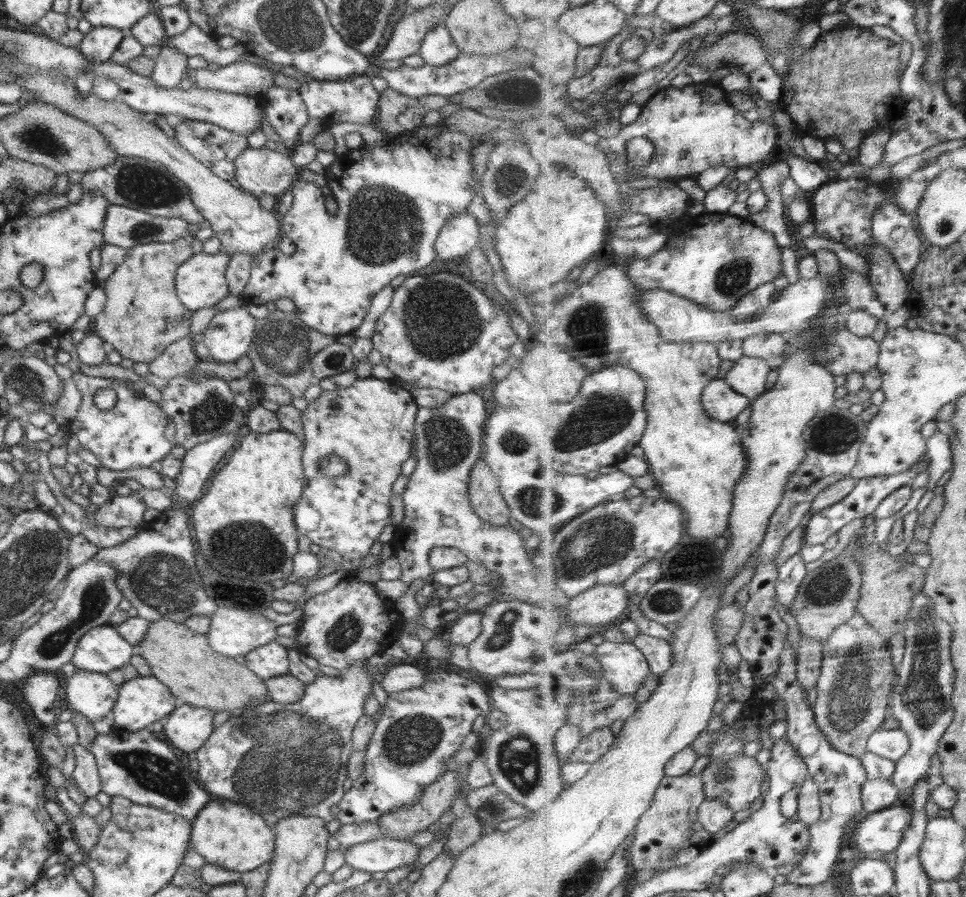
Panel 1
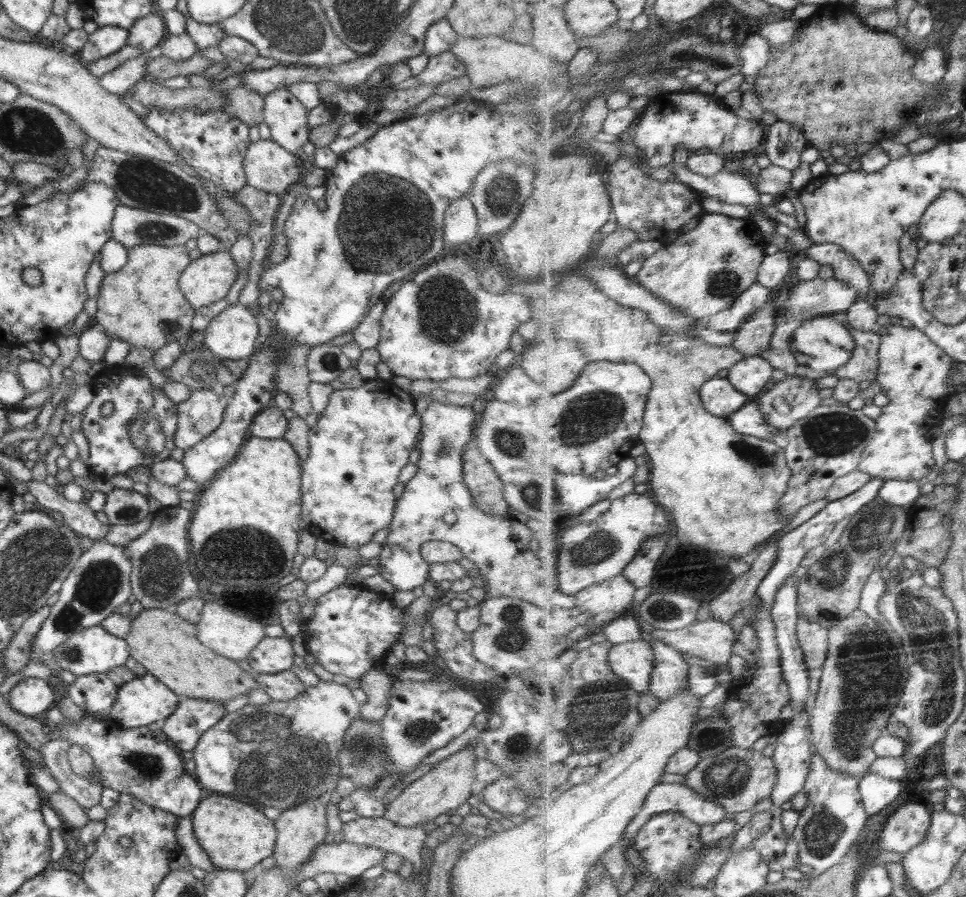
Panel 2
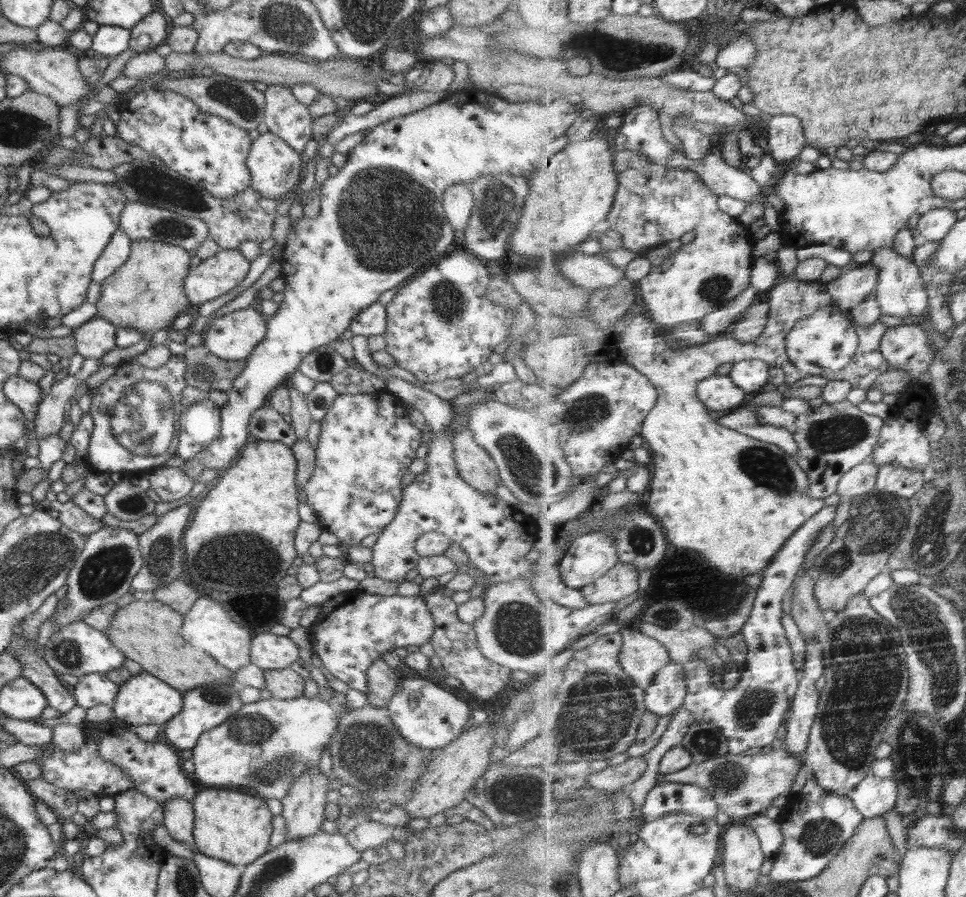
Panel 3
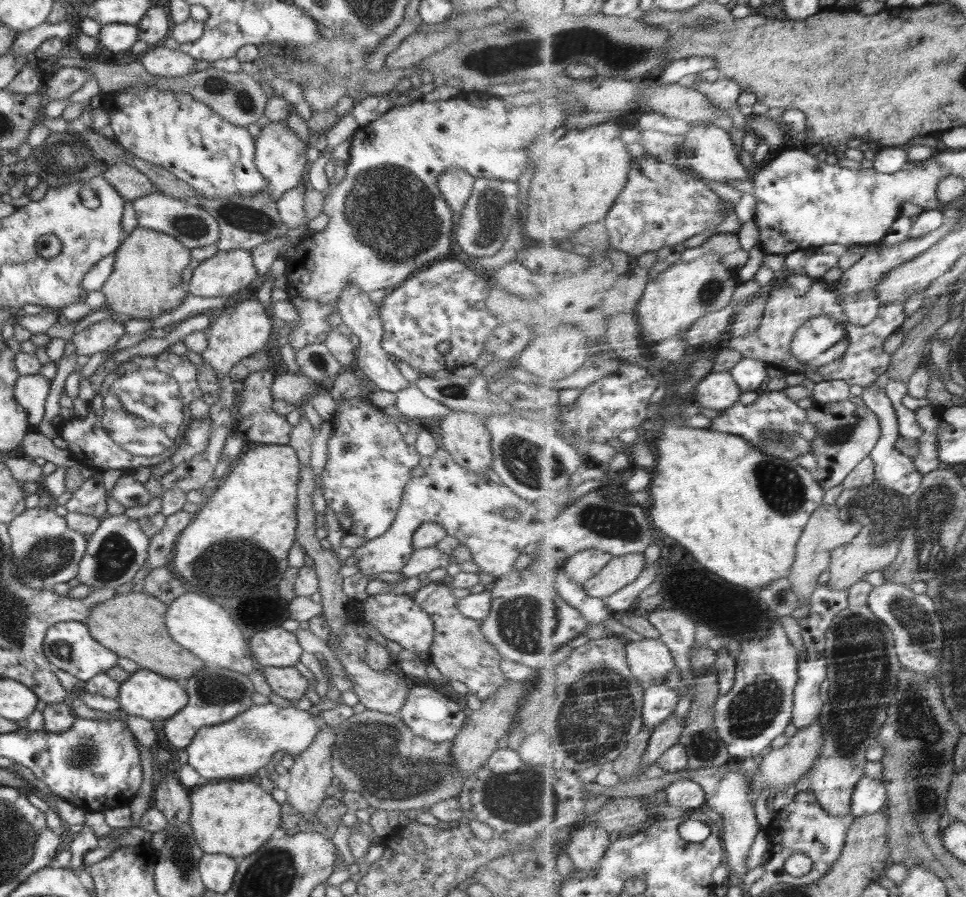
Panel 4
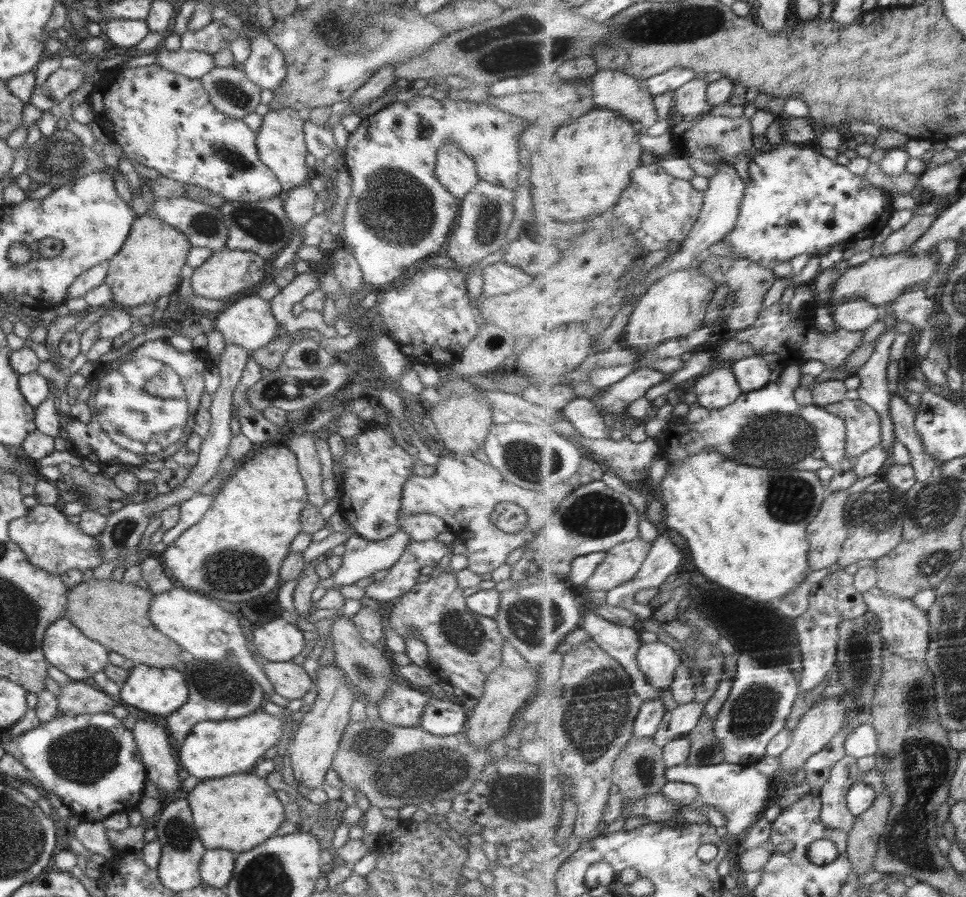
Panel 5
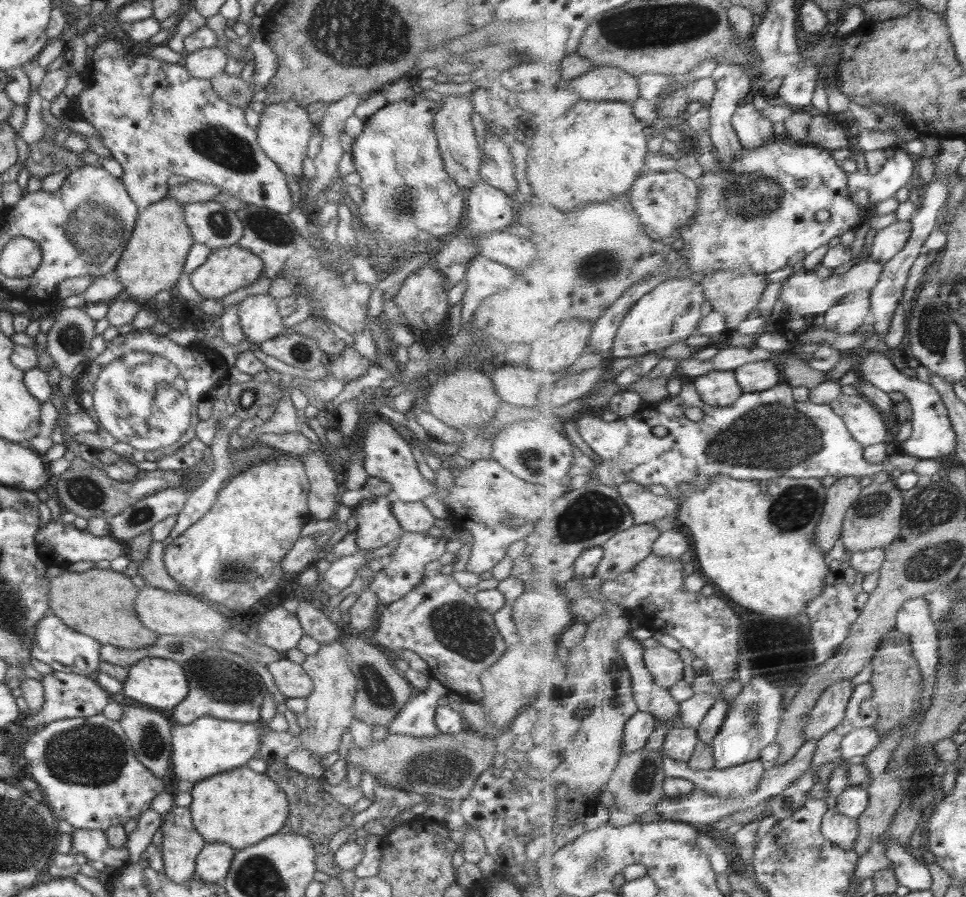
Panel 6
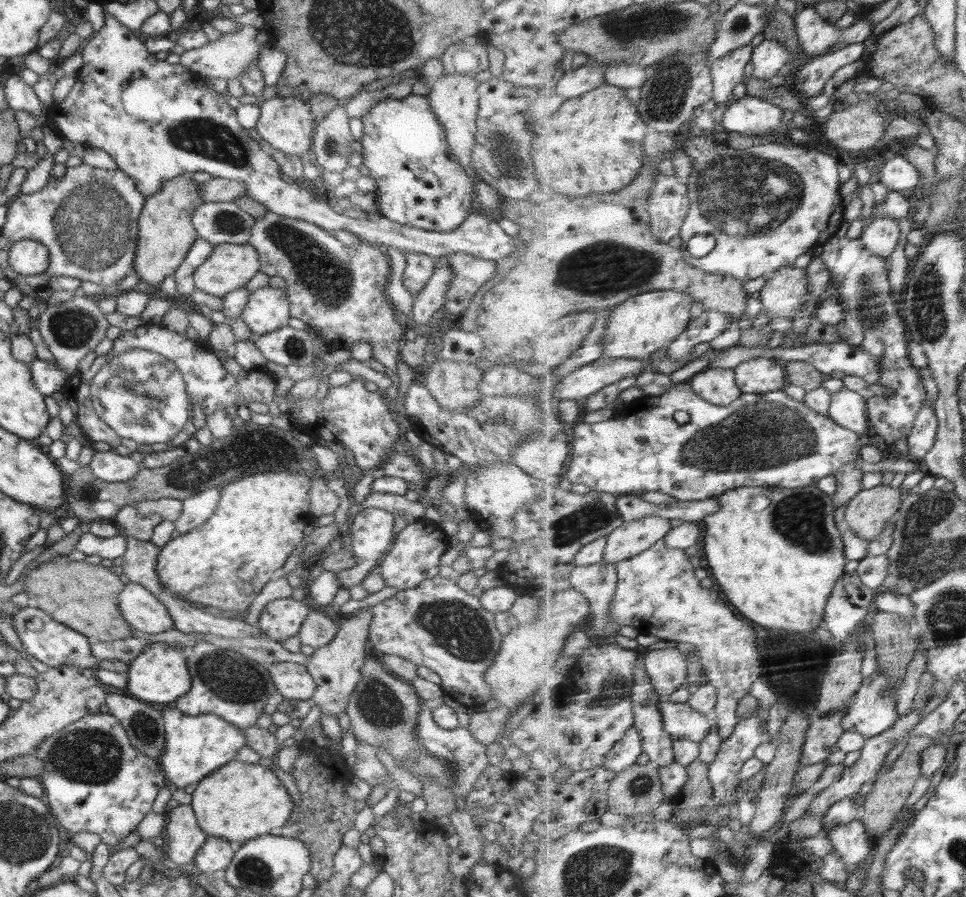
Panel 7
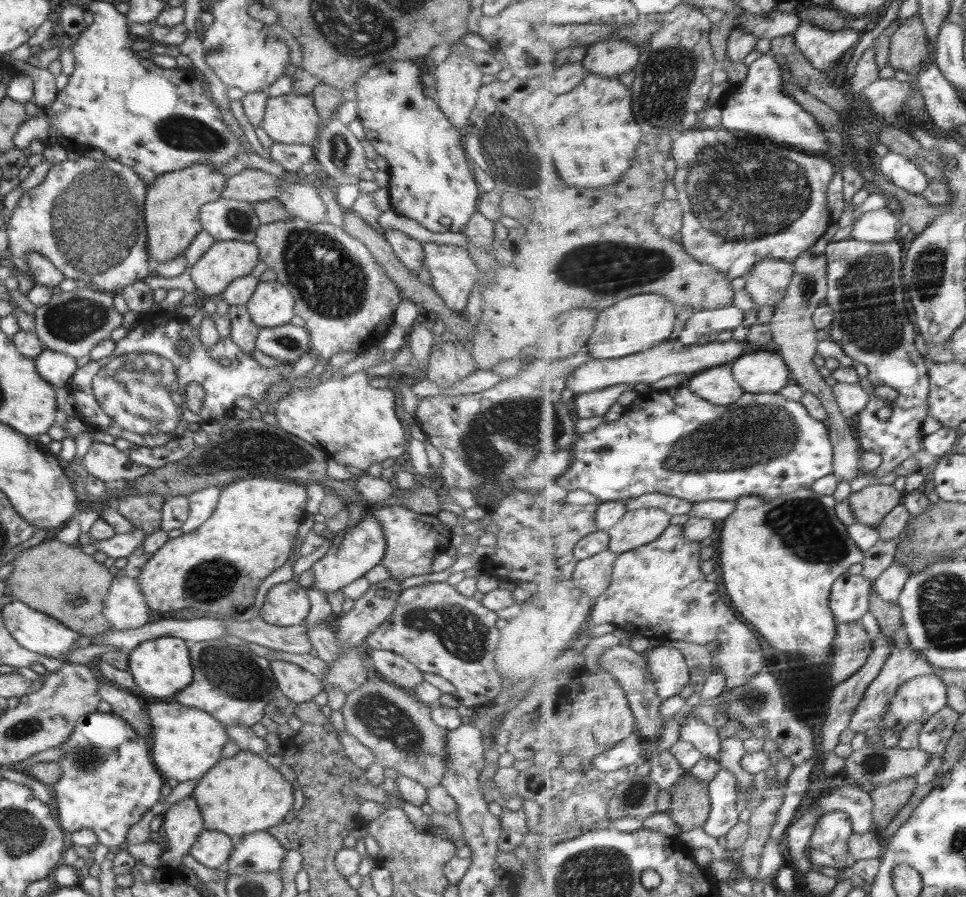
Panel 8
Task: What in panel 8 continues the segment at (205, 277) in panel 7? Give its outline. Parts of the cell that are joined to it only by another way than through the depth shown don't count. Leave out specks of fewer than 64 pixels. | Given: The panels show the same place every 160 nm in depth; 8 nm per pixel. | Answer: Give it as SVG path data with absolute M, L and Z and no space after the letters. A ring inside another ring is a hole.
M214 241L212 246L190 267L188 274L195 288L206 296L206 300L214 300L224 292L236 278L249 276L260 260L258 247L252 242Z

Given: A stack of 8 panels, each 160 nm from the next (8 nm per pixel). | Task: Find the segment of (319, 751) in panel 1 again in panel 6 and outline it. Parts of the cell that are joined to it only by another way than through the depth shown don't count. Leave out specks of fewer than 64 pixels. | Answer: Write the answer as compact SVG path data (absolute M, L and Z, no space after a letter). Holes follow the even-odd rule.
M211 716L197 718L192 724L171 723L172 770L178 780L198 782L218 772L247 766L259 752L257 722L234 722Z

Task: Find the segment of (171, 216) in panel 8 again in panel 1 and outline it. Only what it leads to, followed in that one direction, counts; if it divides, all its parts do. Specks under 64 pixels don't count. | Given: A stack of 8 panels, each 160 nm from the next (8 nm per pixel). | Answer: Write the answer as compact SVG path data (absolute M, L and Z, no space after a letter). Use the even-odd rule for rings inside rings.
M191 237L174 242L148 242L127 249L124 260L105 283L106 300L102 313L92 320L94 334L133 362L152 362L172 342L190 336L193 311L178 298L175 279L178 267L192 255Z

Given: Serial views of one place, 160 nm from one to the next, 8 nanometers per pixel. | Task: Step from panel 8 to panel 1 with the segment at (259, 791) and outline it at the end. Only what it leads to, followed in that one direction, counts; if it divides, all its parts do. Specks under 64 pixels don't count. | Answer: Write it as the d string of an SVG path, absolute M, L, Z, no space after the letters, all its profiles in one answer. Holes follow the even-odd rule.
M224 798L208 801L191 825L192 848L205 858L206 863L245 873L264 863L269 864L275 853L275 833L260 814L247 806L228 802Z

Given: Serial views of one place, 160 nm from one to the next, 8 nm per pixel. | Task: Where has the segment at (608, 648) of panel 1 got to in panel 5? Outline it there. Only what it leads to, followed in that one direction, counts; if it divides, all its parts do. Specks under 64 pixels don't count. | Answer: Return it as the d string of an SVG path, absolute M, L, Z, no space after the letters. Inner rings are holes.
M661 641L645 643L639 652L639 663L641 669L648 675L650 682L661 689L670 687L679 674L679 669L684 666L680 654L670 644Z

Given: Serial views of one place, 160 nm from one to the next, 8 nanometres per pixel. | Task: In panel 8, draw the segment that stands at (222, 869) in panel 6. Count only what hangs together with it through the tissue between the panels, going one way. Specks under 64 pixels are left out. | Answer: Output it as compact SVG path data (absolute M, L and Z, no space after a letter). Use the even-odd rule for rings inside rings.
M202 830L192 843L189 854L208 868L226 866L235 839L217 830Z

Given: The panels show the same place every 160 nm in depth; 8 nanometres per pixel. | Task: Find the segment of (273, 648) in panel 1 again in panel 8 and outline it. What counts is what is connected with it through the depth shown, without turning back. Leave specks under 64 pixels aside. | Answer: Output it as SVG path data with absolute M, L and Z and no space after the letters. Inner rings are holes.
M297 578L276 583L268 590L259 617L274 626L303 625L310 611L307 589Z

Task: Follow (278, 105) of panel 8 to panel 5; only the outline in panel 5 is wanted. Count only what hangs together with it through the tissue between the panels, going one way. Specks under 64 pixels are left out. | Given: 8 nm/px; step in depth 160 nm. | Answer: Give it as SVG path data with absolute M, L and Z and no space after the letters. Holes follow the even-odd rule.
M293 108L271 110L264 114L262 126L257 133L256 146L260 160L272 170L282 185L280 197L285 201L288 191L300 186L309 180L309 168L305 158L308 154L306 149L303 125L305 115Z

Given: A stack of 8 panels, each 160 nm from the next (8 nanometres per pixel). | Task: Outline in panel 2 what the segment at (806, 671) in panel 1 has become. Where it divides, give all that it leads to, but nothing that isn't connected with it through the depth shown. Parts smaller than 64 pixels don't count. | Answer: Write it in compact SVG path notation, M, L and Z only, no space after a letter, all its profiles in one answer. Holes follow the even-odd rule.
M801 616L799 639L806 653L810 672L816 668L822 669L829 657L830 629L816 620L812 622L812 620Z

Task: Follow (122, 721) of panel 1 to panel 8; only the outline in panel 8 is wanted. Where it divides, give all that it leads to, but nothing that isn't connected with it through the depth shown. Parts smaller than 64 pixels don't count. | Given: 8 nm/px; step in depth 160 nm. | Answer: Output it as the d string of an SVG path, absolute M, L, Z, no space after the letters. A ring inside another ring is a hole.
M163 636L152 640L145 640L137 644L127 655L129 660L129 673L139 686L137 693L144 693L152 698L168 698L180 692L192 682L194 669L190 660L189 643L175 636Z

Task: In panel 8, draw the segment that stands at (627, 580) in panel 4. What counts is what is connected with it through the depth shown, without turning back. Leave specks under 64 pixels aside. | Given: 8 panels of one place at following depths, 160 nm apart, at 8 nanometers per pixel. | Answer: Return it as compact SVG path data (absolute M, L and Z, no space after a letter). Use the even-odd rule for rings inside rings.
M640 508L630 511L614 528L610 529L611 550L619 556L652 544L672 526L672 514L662 508Z

